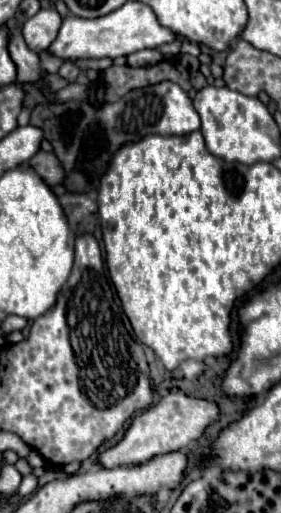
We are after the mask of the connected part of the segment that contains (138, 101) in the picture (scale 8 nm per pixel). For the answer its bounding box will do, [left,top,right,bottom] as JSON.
[100,82,200,150]

